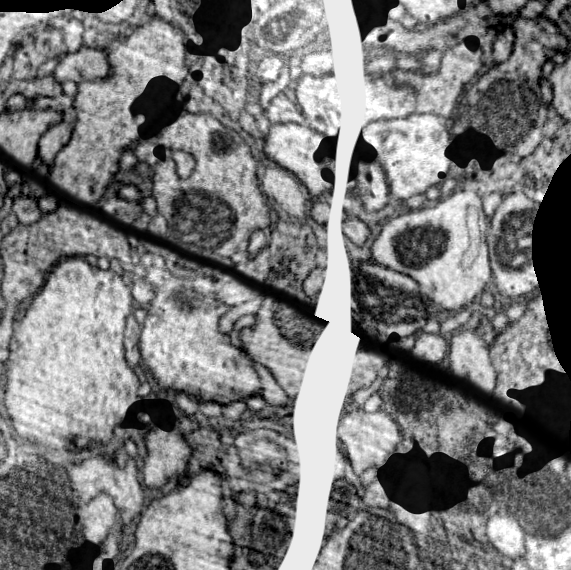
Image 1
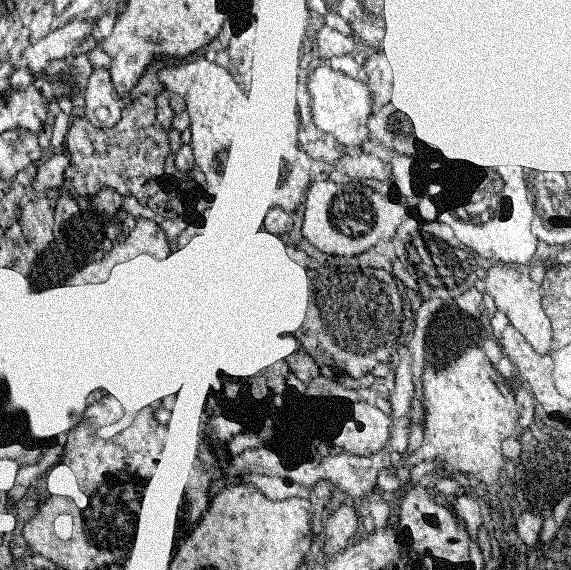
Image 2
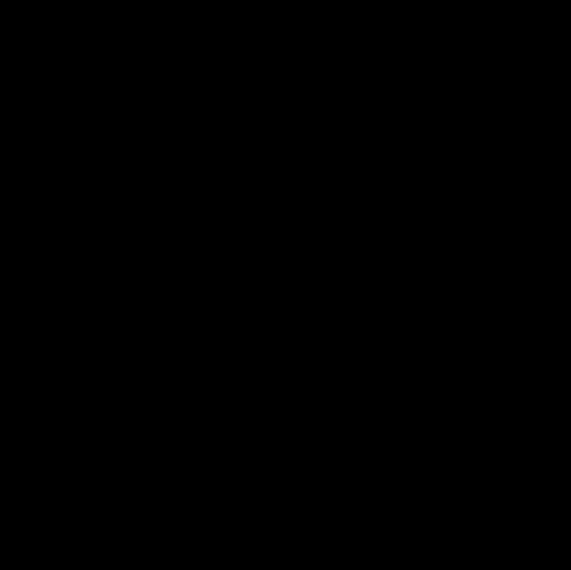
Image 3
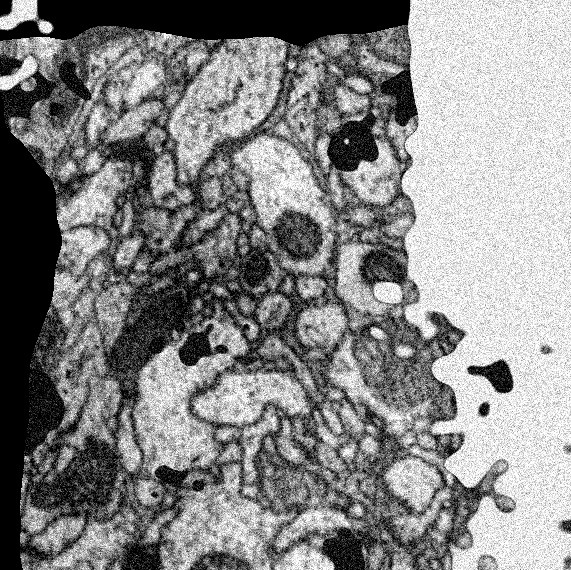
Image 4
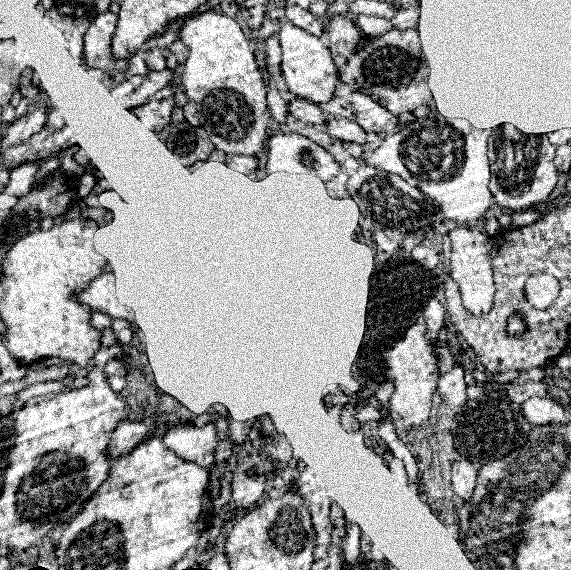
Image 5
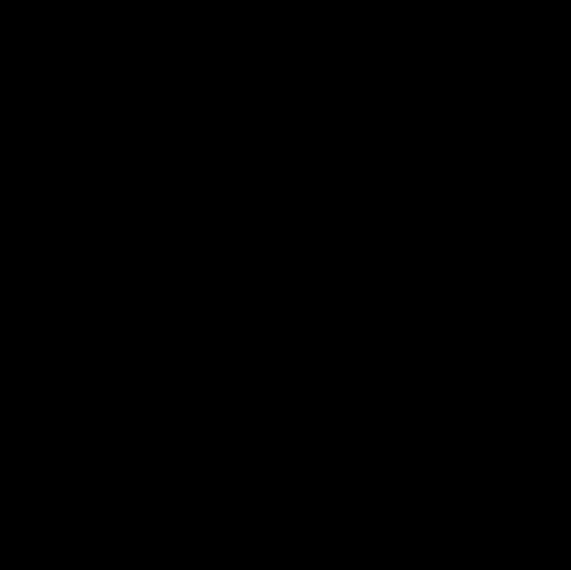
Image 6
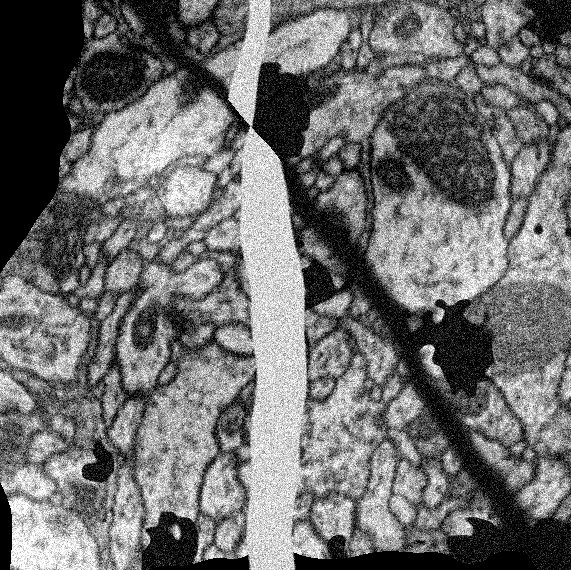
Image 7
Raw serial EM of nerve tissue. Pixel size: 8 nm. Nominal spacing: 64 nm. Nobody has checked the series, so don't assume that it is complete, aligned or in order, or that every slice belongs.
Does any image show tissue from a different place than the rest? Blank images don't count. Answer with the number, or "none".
7

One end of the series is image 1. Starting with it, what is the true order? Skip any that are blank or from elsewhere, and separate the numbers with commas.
1, 5, 4, 2

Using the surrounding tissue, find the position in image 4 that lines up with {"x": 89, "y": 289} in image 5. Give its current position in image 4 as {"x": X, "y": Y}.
{"x": 220, "y": 398}

